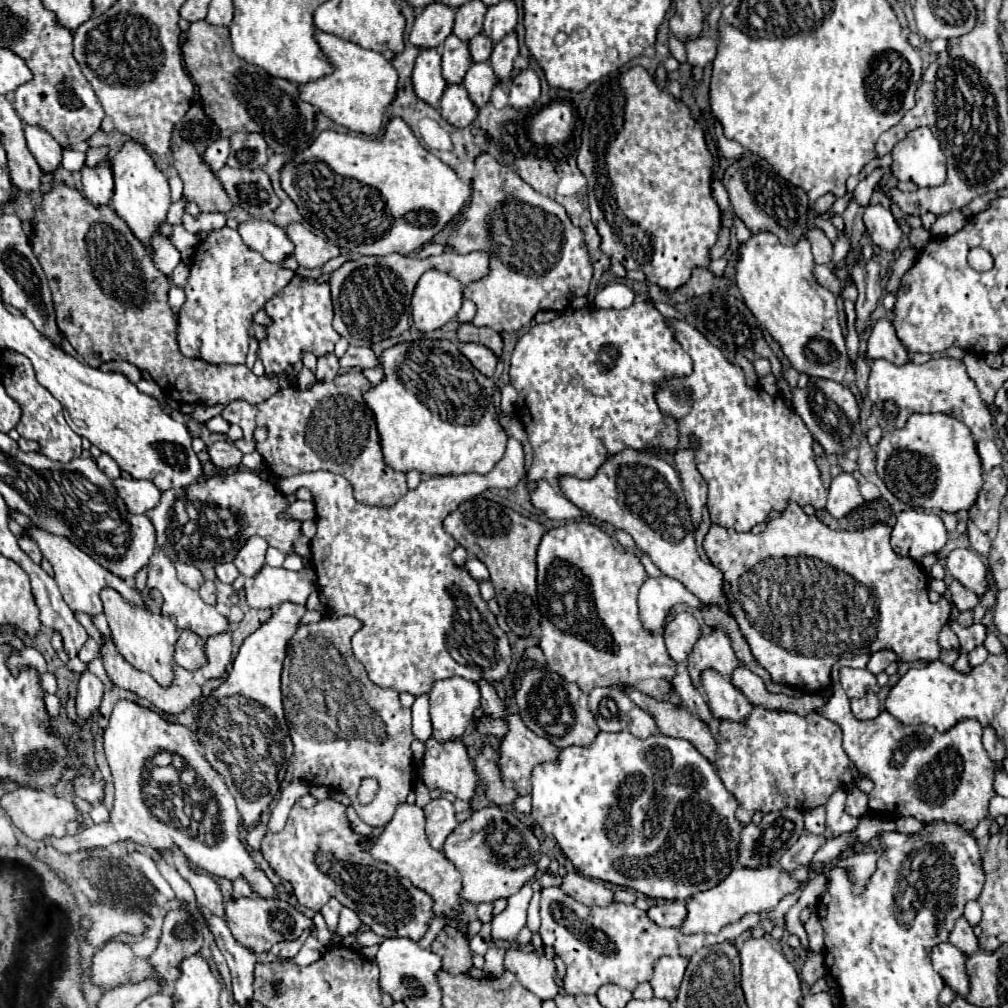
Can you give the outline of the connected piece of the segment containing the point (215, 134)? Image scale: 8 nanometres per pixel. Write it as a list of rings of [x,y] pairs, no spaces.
[[[193,104],[189,108],[189,112],[183,116],[183,120],[179,124],[175,124],[175,130],[173,130],[173,160],[171,160],[171,164],[175,166],[175,170],[179,172],[183,184],[185,184],[183,196],[189,202],[199,204],[201,212],[229,212],[229,210],[233,210],[233,202],[229,198],[229,194],[225,192],[223,184],[219,182],[215,172],[211,172],[211,168],[203,162],[203,152],[217,138],[221,138],[219,126],[203,112],[203,108],[199,104]]]

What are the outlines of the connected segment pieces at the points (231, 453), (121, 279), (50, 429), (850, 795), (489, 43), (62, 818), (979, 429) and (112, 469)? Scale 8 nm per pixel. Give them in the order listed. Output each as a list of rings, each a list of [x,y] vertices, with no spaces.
[[[215,442],[211,448],[209,448],[209,454],[211,454],[211,462],[223,470],[227,468],[233,468],[233,466],[239,466],[241,464],[241,458],[243,454],[229,442]]]
[[[65,184],[53,186],[43,194],[41,204],[35,210],[33,218],[35,232],[31,236],[33,252],[49,280],[55,304],[55,316],[59,330],[67,336],[69,344],[77,350],[85,364],[99,368],[99,364],[109,360],[125,360],[135,364],[141,372],[149,372],[151,378],[159,384],[165,396],[175,402],[189,404],[219,404],[245,400],[251,404],[261,404],[269,400],[277,390],[287,386],[287,376],[257,378],[247,366],[229,366],[229,364],[209,364],[205,360],[185,358],[177,348],[177,320],[169,308],[169,280],[161,274],[141,242],[129,232],[127,224],[111,208],[93,208],[75,188]]]
[[[5,352],[3,368],[5,368],[5,372],[3,372],[1,384],[5,386],[7,394],[21,404],[21,420],[17,424],[17,432],[27,440],[37,440],[41,444],[41,454],[45,454],[51,460],[69,462],[69,460],[81,456],[81,452],[83,452],[81,438],[65,424],[61,404],[49,394],[49,390],[45,390],[37,382],[33,366],[29,364],[29,360],[25,360],[25,356]]]
[[[857,786],[847,790],[847,802],[845,802],[845,812],[851,816],[865,816],[867,814],[867,794],[863,794]]]
[[[479,32],[477,36],[473,36],[473,40],[469,40],[469,50],[473,62],[487,62],[493,50],[493,40],[487,38],[483,32]]]
[[[17,788],[13,792],[7,792],[1,798],[1,808],[11,816],[13,824],[23,830],[33,840],[43,840],[47,836],[65,836],[65,826],[71,820],[77,820],[77,806],[67,800],[53,794],[53,790],[35,790],[35,788]]]
[[[941,356],[925,364],[915,364],[909,360],[903,366],[895,366],[887,360],[873,360],[867,396],[873,402],[871,412],[885,432],[903,428],[907,418],[915,412],[945,412],[969,426],[977,442],[977,452],[981,456],[983,470],[991,470],[997,466],[997,462],[1001,462],[1001,452],[995,442],[995,430],[991,424],[991,412],[989,408],[985,408],[985,404],[981,404],[979,392],[975,384],[969,380],[967,368],[961,360]]]
[[[101,454],[99,458],[97,458],[97,466],[111,478],[111,480],[115,480],[119,474],[121,474],[121,470],[119,470],[119,466],[117,466],[117,462],[109,456],[109,454]]]

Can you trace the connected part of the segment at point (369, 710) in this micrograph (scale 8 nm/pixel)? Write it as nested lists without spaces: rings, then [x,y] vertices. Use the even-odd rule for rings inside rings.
[[[355,616],[301,624],[289,642],[281,690],[295,746],[291,758],[293,778],[345,792],[361,820],[381,828],[391,822],[395,810],[405,804],[407,794],[413,790],[411,742],[415,736],[411,732],[411,710],[401,706],[399,692],[373,684],[353,656],[351,638],[357,630],[361,630],[361,622]],[[365,778],[379,782],[371,804],[357,802],[357,790]]]

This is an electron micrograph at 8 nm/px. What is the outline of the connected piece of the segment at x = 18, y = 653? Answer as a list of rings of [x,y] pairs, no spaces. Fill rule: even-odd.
[[[23,648],[23,650],[13,650],[7,656],[7,668],[11,674],[19,674],[25,668],[35,668],[37,672],[43,672],[43,668],[47,668],[43,656],[35,650],[35,648]]]

